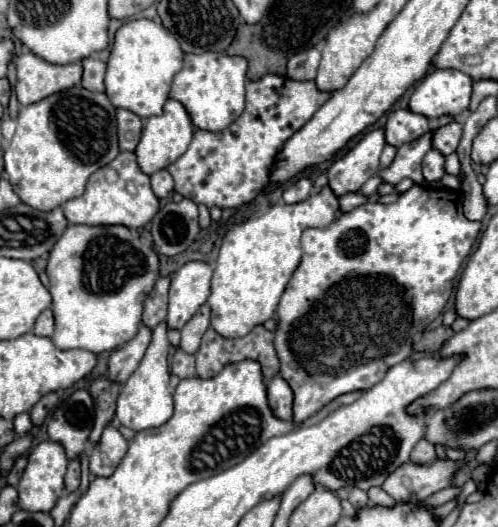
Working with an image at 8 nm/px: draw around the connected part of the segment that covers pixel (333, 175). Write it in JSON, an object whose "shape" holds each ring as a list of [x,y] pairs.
{"shape":[[[383,130],[367,132],[345,156],[335,160],[327,170],[329,188],[335,196],[359,192],[361,186],[379,174],[379,156],[385,146]]]}

